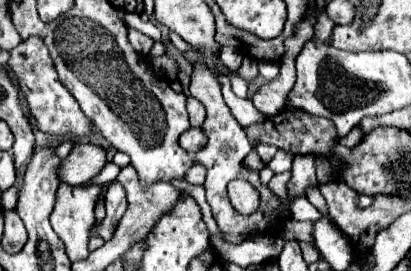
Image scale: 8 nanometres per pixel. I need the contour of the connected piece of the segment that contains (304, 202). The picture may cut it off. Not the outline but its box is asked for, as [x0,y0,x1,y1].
[291,197,324,222]

